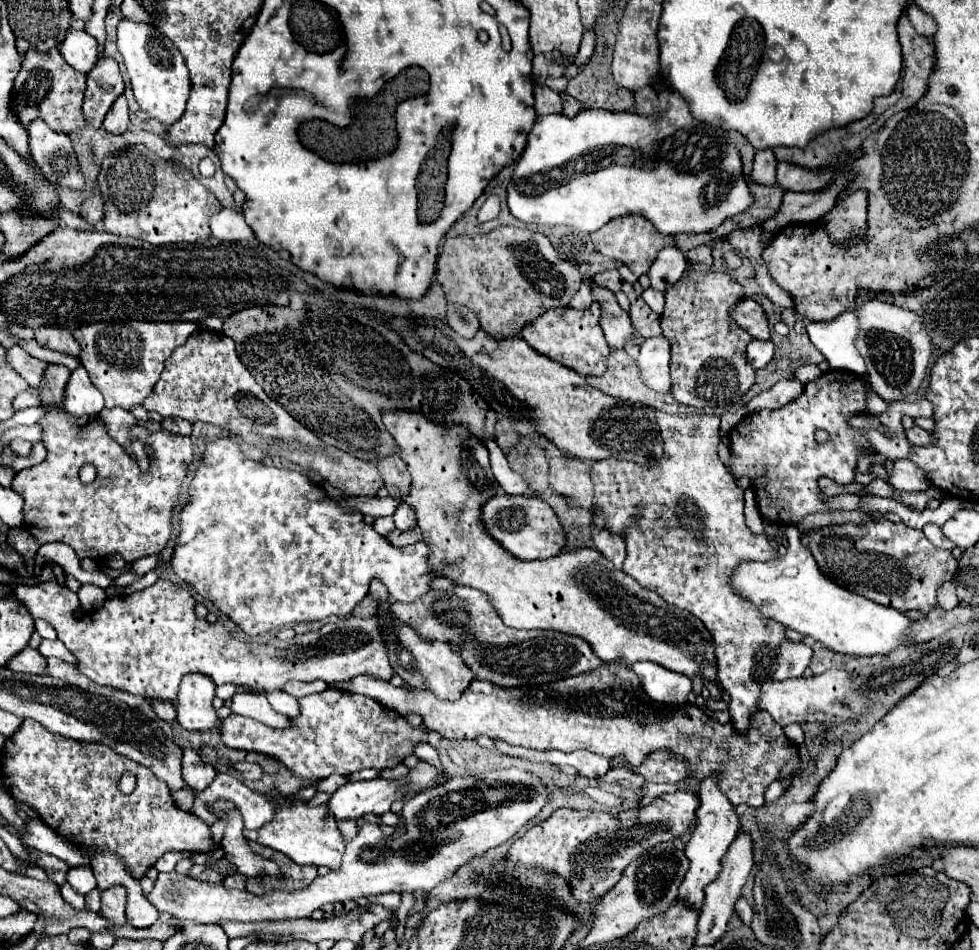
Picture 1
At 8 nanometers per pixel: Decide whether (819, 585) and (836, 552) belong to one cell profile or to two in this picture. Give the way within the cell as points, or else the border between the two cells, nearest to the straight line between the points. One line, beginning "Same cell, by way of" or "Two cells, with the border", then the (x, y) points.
Two cells, with the border (803, 534), (801, 542), (811, 551), (821, 572), (835, 582), (837, 586), (850, 590), (853, 594), (859, 594), (859, 596)

